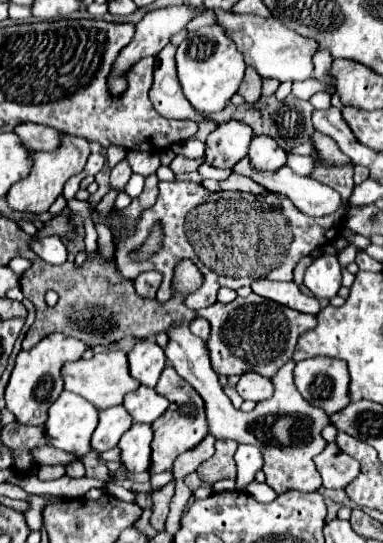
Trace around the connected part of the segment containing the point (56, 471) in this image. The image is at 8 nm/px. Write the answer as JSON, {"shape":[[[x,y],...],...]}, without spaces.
{"shape":[[[41,466],[39,468],[39,480],[55,480],[65,476],[65,468],[63,466]]]}

